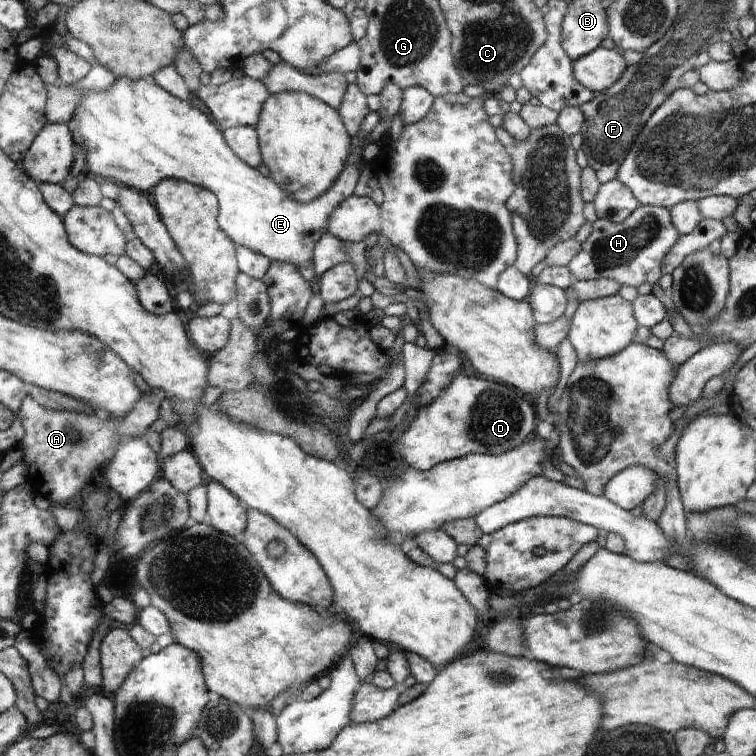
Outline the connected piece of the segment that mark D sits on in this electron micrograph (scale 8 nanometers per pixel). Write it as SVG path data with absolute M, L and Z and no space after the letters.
M458 374L438 400L419 407L408 430L395 442L394 452L408 467L428 471L439 463L468 454L498 455L514 450L526 442L534 428L536 416L532 406L520 400L512 388Z

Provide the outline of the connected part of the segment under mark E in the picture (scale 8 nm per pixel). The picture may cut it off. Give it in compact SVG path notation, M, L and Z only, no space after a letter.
M117 78L112 86L84 96L75 117L71 125L79 134L80 144L86 154L86 171L140 193L170 179L187 181L204 190L210 190L218 202L218 226L234 244L260 252L272 263L288 263L296 268L310 264L318 240L328 232L329 220L334 210L353 195L361 174L358 162L364 161L363 150L360 150L362 140L353 140L353 152L349 162L333 187L314 201L298 202L286 194L272 178L263 176L258 169L245 163L224 142L225 138L222 138L216 124L212 124L202 110L190 106L188 101L175 98L156 83L150 84L144 79Z

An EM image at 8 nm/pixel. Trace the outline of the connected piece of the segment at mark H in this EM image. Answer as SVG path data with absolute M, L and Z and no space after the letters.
M639 205L622 223L598 217L592 226L592 234L584 240L580 252L567 266L573 279L608 278L618 282L620 286L634 288L644 282L649 282L650 285L659 283L662 262L678 240L678 232L672 224L668 209L655 205Z

